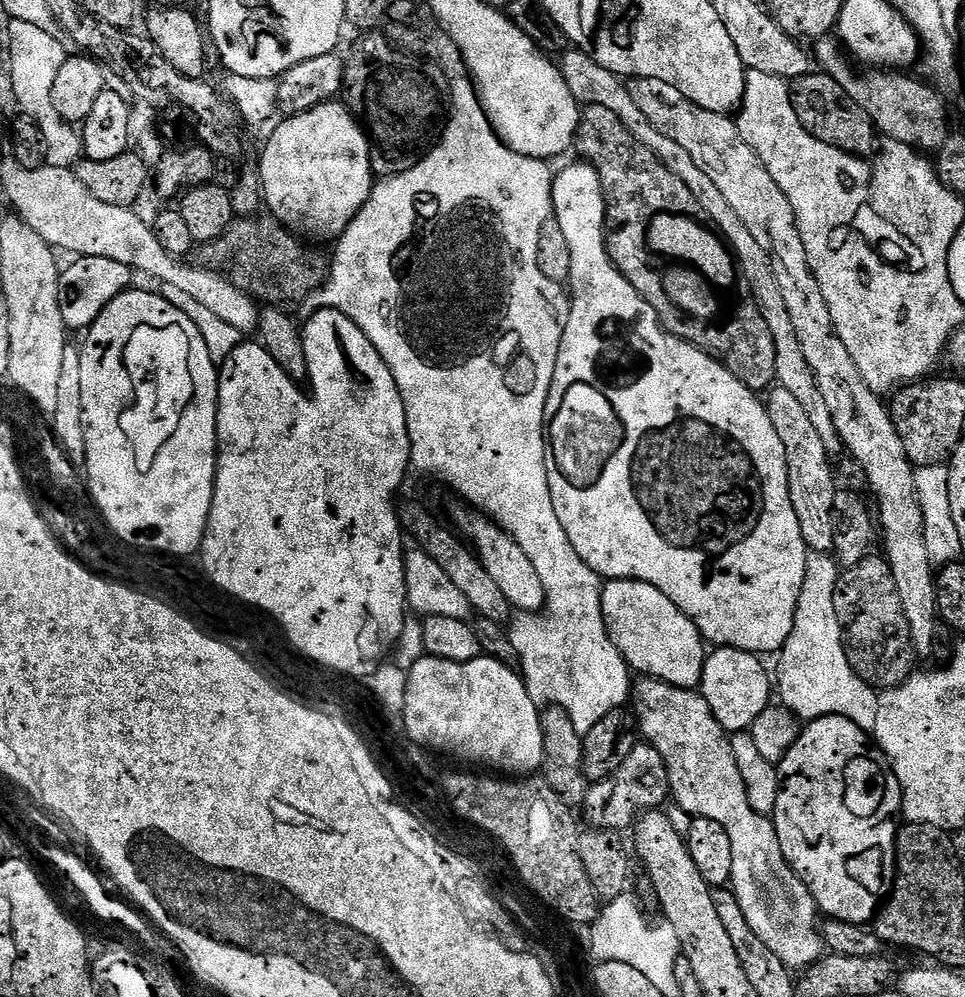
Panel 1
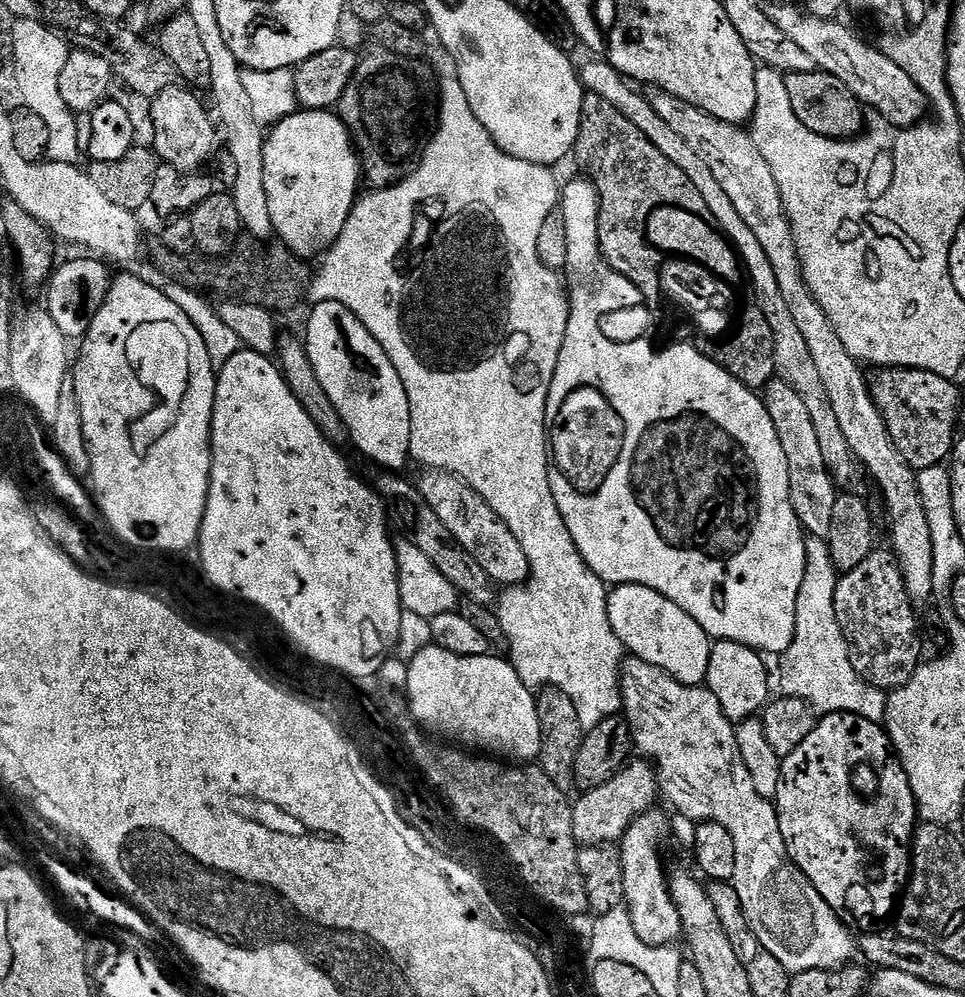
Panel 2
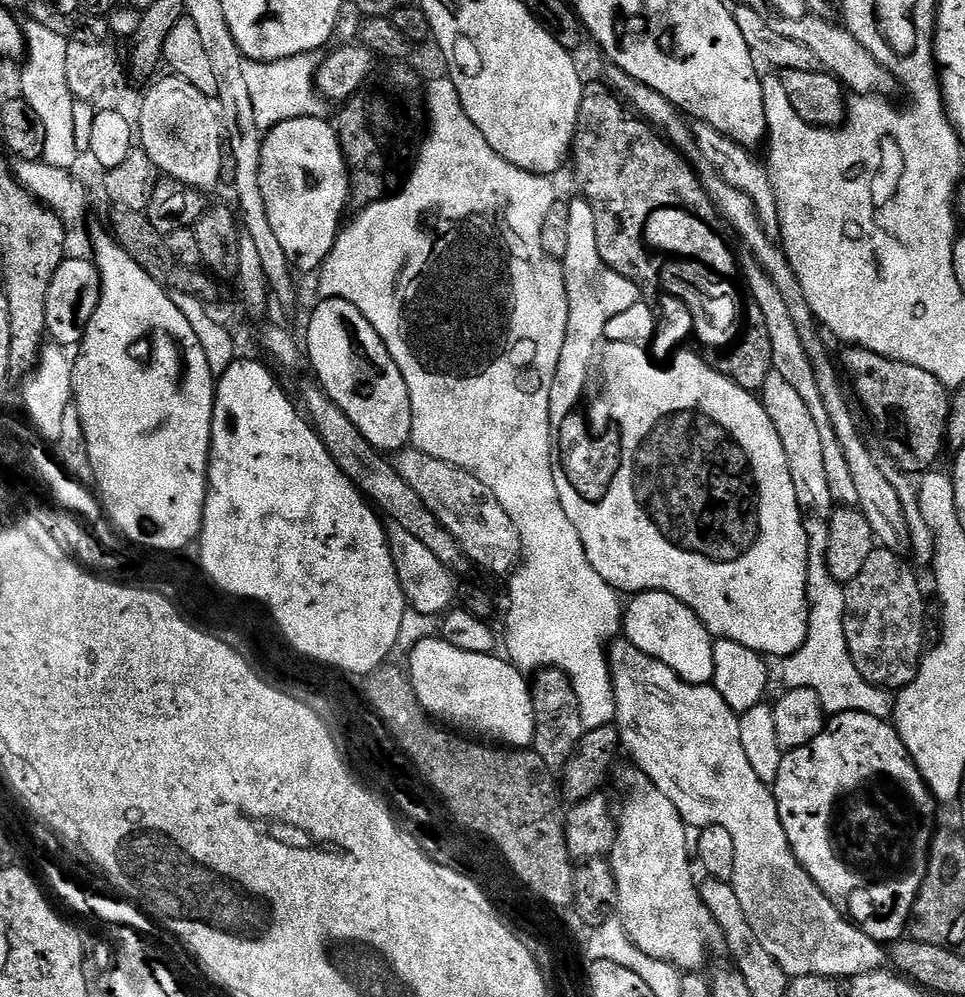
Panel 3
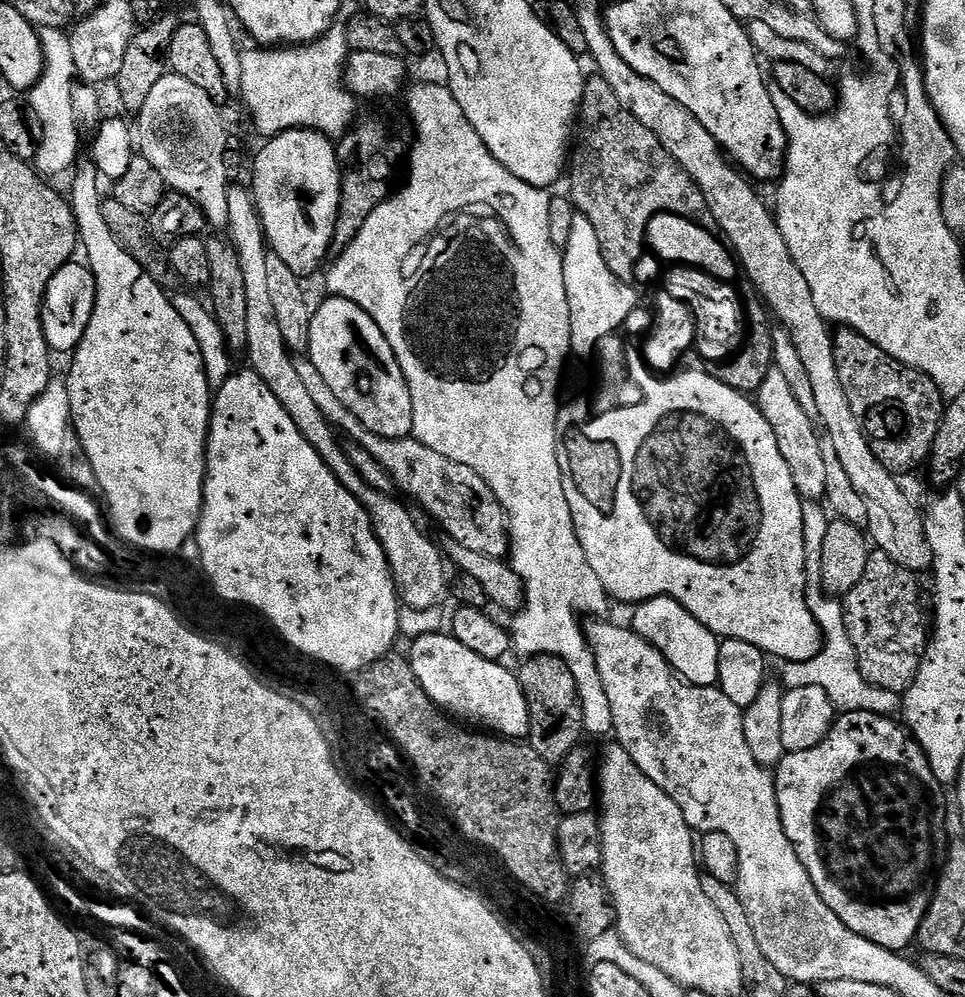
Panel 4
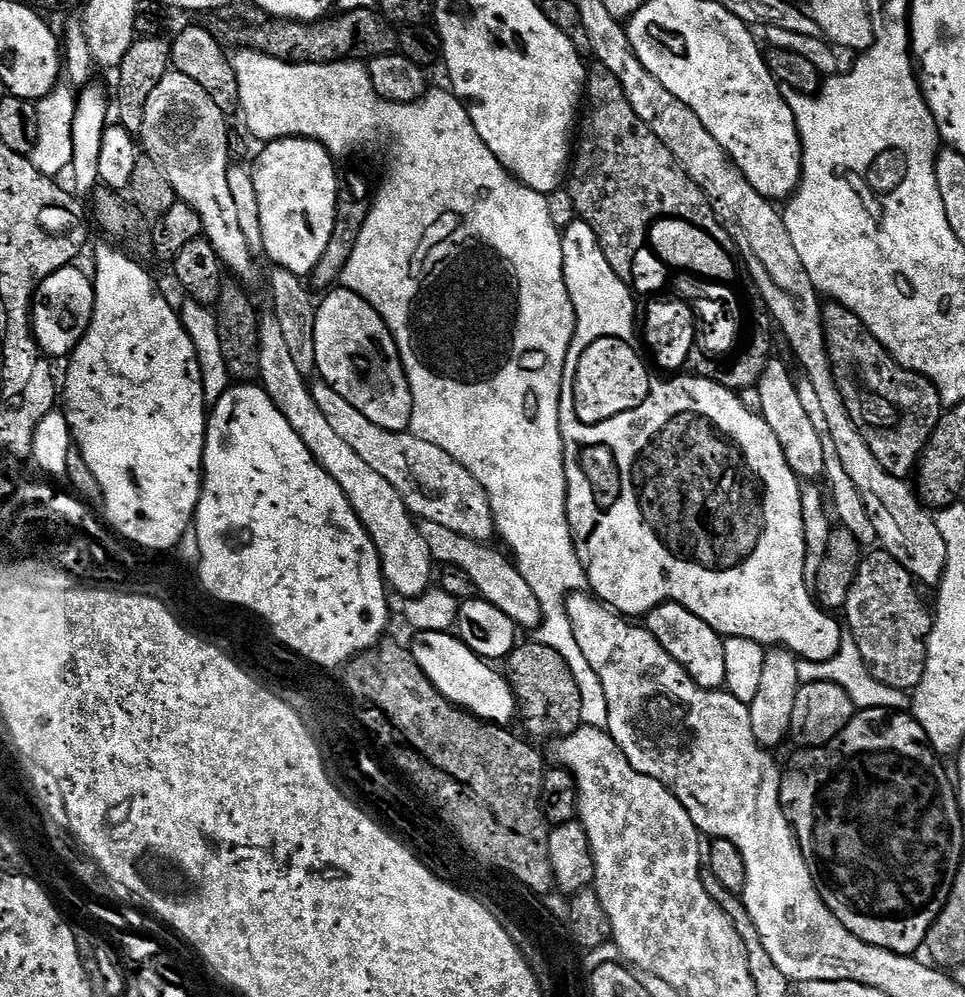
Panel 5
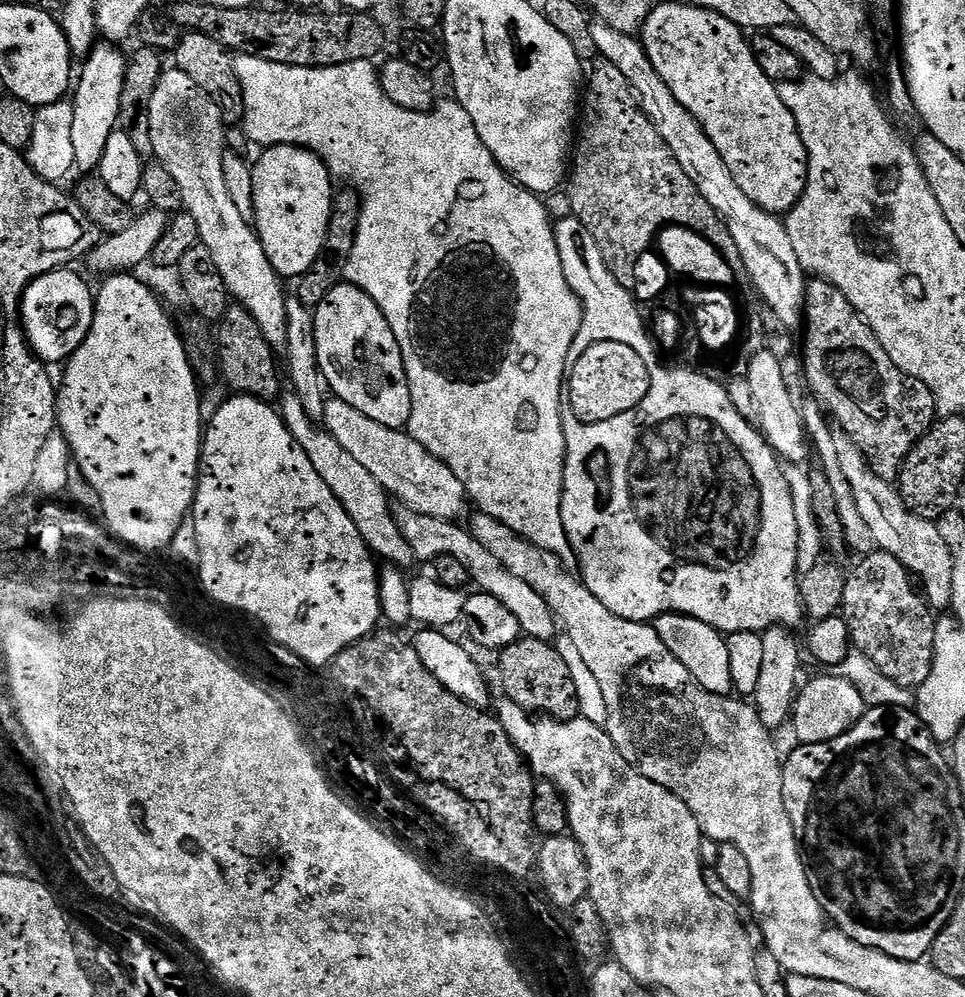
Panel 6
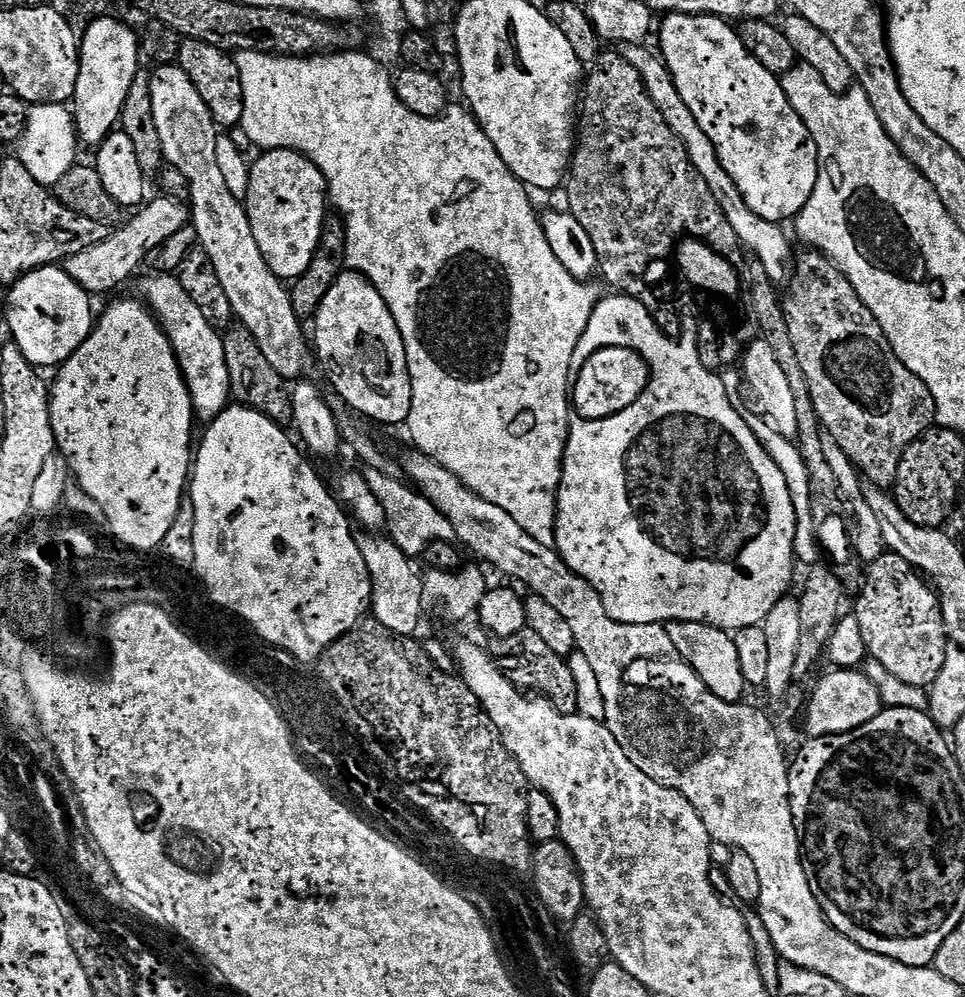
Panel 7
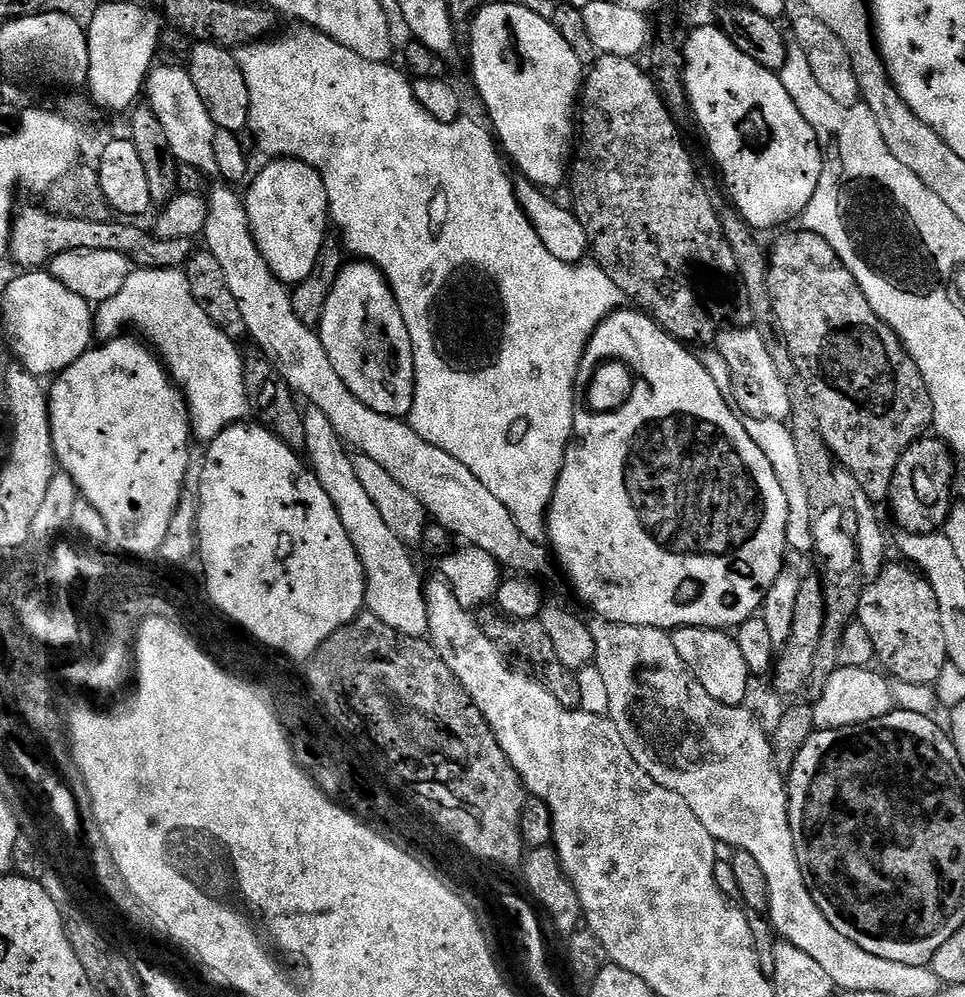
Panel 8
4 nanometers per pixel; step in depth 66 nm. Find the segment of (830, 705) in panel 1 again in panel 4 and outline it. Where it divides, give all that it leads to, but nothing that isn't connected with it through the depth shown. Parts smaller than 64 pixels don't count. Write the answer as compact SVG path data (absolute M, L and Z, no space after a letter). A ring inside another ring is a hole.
M804 500L802 506L804 573L808 575L808 586L804 593L806 594L806 602L810 606L810 614L814 614L820 632L824 635L824 645L820 647L820 653L814 658L802 662L788 662L783 665L783 687L792 689L804 686L820 686L828 695L834 708L841 713L873 712L879 716L899 713L902 708L901 693L879 688L866 682L866 678L862 678L862 670L858 670L856 651L850 642L850 632L846 630L843 603L837 597L829 596L820 584L822 582L822 542L826 542L829 519L829 513L823 503L815 500Z

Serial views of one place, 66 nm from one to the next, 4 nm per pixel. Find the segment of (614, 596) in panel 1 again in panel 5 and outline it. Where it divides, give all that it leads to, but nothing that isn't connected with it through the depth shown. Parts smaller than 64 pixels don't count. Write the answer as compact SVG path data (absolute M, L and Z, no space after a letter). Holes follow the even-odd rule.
M659 604L653 612L648 613L646 617L646 627L654 638L678 662L684 667L684 672L691 678L699 688L715 688L717 690L724 688L726 682L726 654L724 653L725 637L719 632L715 632L702 618L690 614L677 604Z

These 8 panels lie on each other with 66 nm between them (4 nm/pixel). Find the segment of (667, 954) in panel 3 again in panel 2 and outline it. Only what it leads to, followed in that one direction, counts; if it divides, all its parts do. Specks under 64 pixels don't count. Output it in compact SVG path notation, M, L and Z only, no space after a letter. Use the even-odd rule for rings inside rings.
M653 810L639 816L618 844L622 858L624 904L630 914L630 922L634 922L634 930L638 930L638 938L650 946L675 945L684 931L668 889L670 876L667 871L664 873L664 860L660 857L667 840L668 820L660 810Z

